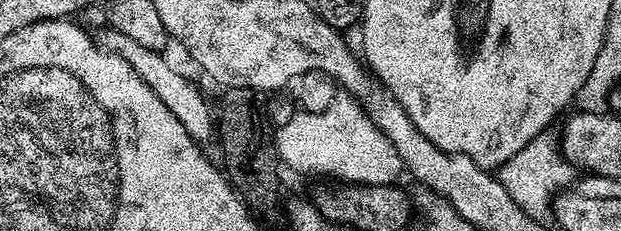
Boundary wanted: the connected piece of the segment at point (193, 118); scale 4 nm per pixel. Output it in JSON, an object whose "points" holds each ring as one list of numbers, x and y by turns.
{"points":[[103,28,99,34,96,34,96,41,109,54,120,56,138,73,140,78,148,84,148,88,152,88,152,92,156,92,156,96,160,96,160,100,164,100,164,104,176,116,176,120,180,120,180,124,184,124,188,136,192,136,195,142,206,144,210,137,212,139,215,137,216,118,212,113,212,106,210,110,205,96,165,58,167,56,165,53,144,48,144,44,136,44,136,40,124,36,124,32,116,32,109,28]]}

